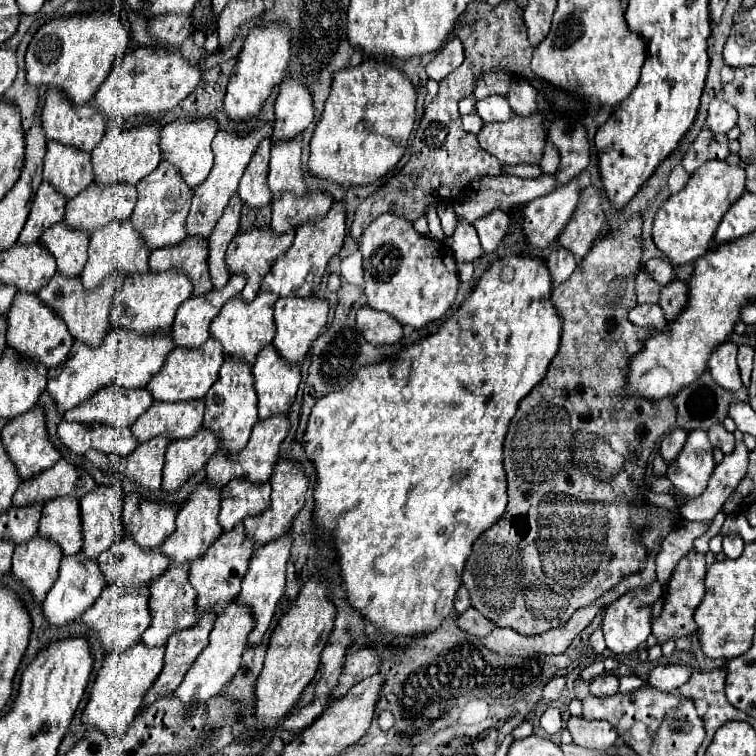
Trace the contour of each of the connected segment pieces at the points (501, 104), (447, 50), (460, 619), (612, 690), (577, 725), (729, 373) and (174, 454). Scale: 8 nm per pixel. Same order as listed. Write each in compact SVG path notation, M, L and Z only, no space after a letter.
M487 96L477 102L477 114L485 122L505 122L513 116L505 96Z
M453 38L427 64L427 74L429 74L429 78L439 82L445 76L449 76L455 68L459 68L461 62L463 62L463 44L457 38Z
M469 608L465 612L457 612L455 618L457 618L457 624L461 626L461 630L475 634L475 636L487 636L493 628L497 628L493 622L485 620L475 608Z
M601 674L591 680L589 690L593 696L613 696L619 690L619 680L613 674Z
M569 718L567 730L573 736L573 742L583 748L611 748L617 742L617 732L605 720L585 720Z
M723 342L721 346L717 346L717 350L713 350L709 358L709 372L715 378L715 382L725 390L739 390L741 376L737 366L737 346L731 342Z
M199 430L193 438L173 440L167 446L165 454L165 468L163 468L163 490L173 492L177 490L187 478L193 476L211 454L217 450L217 438L209 434L209 430Z

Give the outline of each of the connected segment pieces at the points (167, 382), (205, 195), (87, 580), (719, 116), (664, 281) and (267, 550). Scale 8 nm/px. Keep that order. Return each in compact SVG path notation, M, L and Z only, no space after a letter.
M209 338L209 342L205 342L205 346L201 346L201 350L171 350L165 364L151 378L147 388L155 400L165 400L165 402L203 398L207 394L207 390L219 378L219 368L223 362L225 362L225 354L221 354L221 344L215 338Z
M265 122L265 124L257 126L253 132L247 132L247 134L237 134L237 132L227 132L227 130L217 132L217 136L213 140L213 154L215 154L213 170L201 184L197 184L197 190L193 190L191 212L187 216L187 234L189 236L207 238L211 234L211 230L217 224L217 220L221 218L229 198L237 192L243 170L249 164L255 148L259 146L259 142L263 138L269 138L271 132L273 132L273 122Z
M83 552L71 554L69 558L63 558L61 566L59 566L57 582L53 584L53 590L49 590L49 594L43 602L47 622L51 626L65 626L67 622L79 618L99 598L103 586L105 586L105 578L101 578L101 568L99 568L97 560L85 558Z
M713 100L707 114L707 126L713 134L727 134L737 124L737 110L723 100Z
M653 258L653 260L649 260L647 264L645 264L645 270L661 284L661 286L667 286L673 278L675 278L675 270L673 270L673 266L671 266L671 262L669 260L665 260L665 258Z
M289 530L289 532L283 534L283 538L277 538L273 542L267 542L265 546L259 546L251 556L249 570L243 578L243 590L237 598L241 604L247 604L253 610L253 616L255 616L255 628L249 634L249 648L255 648L257 644L261 644L261 638L263 638L265 630L269 628L269 622L275 614L277 602L285 592L285 564L291 556L291 544L293 544L293 536L291 536L291 530Z

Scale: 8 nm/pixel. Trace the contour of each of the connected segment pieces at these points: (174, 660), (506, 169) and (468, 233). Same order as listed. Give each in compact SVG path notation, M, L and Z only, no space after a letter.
M201 618L201 622L195 622L189 630L173 634L173 638L169 638L165 666L157 676L157 680L153 682L153 686L147 690L145 700L157 700L179 686L181 678L185 676L185 670L189 670L195 658L209 644L211 626L213 618Z
M522 164L517 166L503 166L503 174L515 175L521 178L537 178L542 174L538 164Z
M459 222L455 234L453 234L453 246L451 252L457 262L475 262L477 258L483 256L477 232L471 224Z

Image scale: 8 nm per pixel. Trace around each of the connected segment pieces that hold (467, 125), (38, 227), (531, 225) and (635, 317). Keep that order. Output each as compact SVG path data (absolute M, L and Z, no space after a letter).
M467 114L467 116L463 116L463 128L465 128L467 132L479 134L481 126L483 126L483 122L481 122L481 118L479 118L477 114Z
M41 182L37 196L33 200L29 218L19 234L19 244L29 244L29 242L37 242L39 236L53 224L57 224L63 214L65 214L65 198L61 198L61 194L57 194L57 190L53 190L53 186L49 186L49 182Z
M575 180L557 186L551 194L535 198L525 208L525 240L533 248L547 248L557 240L573 216L581 188Z
M639 304L629 312L629 320L637 326L647 326L661 330L667 326L667 320L663 316L663 310L659 304Z

